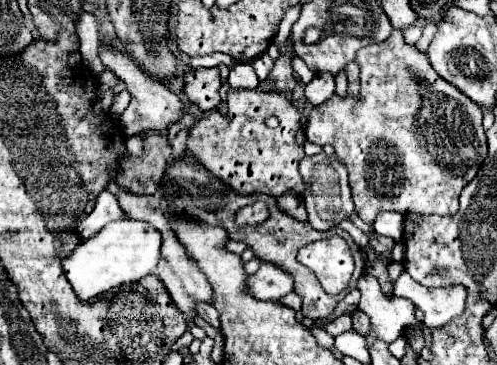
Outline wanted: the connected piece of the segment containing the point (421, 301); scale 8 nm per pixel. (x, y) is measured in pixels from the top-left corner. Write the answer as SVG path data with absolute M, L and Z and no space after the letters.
M406 271L396 279L394 295L414 301L416 307L424 311L424 325L428 329L448 325L454 317L462 315L462 309L466 309L466 287L452 285L444 289L426 289L412 281Z

